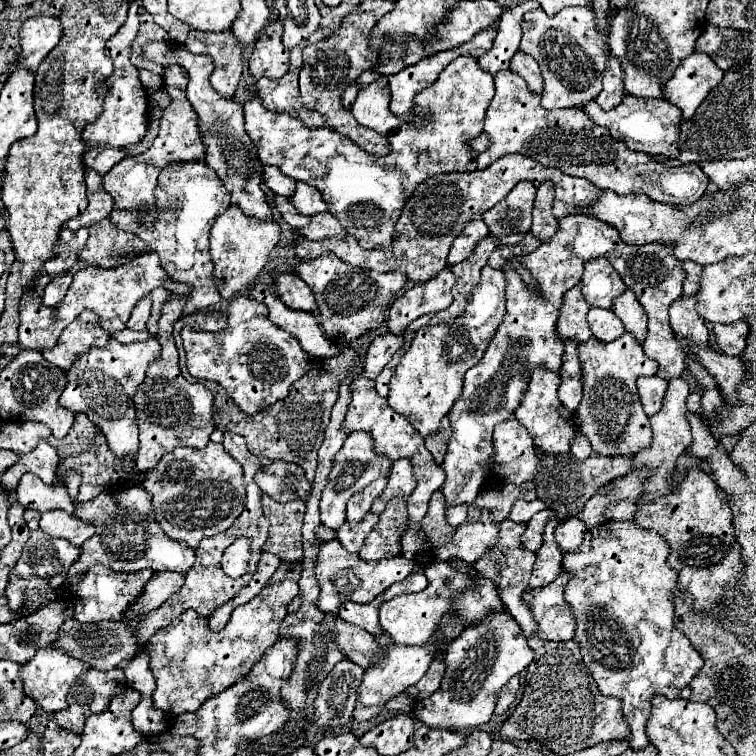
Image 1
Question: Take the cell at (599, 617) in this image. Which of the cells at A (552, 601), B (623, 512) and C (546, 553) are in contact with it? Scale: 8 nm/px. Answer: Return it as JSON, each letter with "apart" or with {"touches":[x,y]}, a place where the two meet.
{"A":{"touches":[567,601]},"B":{"touches":[620,520]},"C":{"touches":[562,560]}}

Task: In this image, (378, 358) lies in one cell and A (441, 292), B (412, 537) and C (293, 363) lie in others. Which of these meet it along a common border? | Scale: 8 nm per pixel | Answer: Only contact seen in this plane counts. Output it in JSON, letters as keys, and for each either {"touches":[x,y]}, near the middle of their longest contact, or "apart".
{"A":{"touches":[394,334]},"B":{"touches":[367,377]},"C":"apart"}

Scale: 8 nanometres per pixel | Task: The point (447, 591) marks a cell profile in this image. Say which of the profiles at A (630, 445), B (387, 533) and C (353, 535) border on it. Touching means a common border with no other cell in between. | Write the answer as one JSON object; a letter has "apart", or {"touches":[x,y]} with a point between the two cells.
{"A":"apart","B":"apart","C":"apart"}

